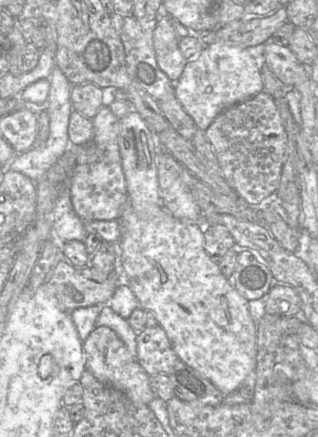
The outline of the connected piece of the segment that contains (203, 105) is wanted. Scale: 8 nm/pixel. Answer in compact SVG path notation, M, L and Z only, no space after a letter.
M215 41L193 60L187 60L183 73L175 82L175 96L183 109L205 131L224 110L264 91L260 60L251 49Z

